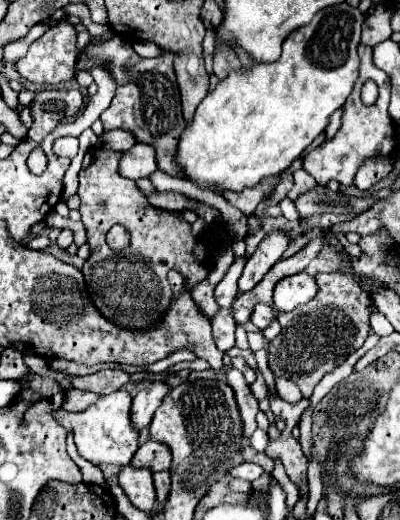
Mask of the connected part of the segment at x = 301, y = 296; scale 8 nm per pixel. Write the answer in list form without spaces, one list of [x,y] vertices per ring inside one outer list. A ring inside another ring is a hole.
[[[298,273],[294,275],[294,281],[290,281],[290,277],[286,277],[286,281],[278,281],[276,289],[274,289],[274,305],[276,309],[282,313],[288,313],[292,309],[296,309],[298,305],[308,303],[310,299],[314,299],[314,285],[312,285],[310,275],[306,273]],[[310,279],[310,281],[308,281]],[[308,289],[312,293],[312,297],[308,295]]]

